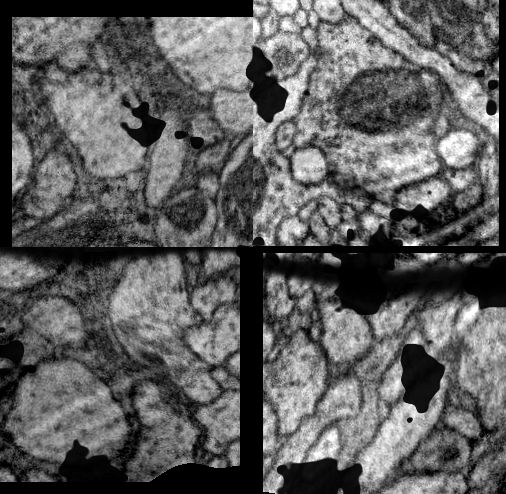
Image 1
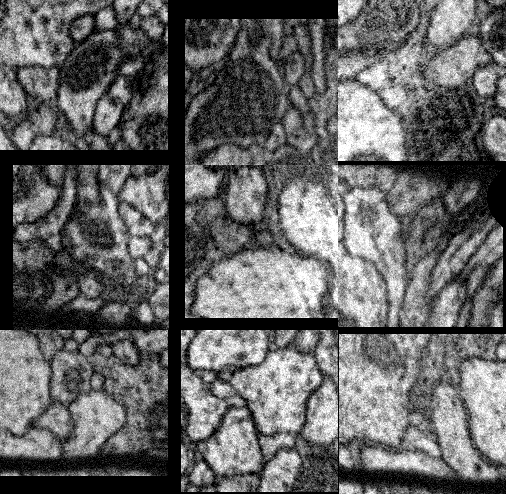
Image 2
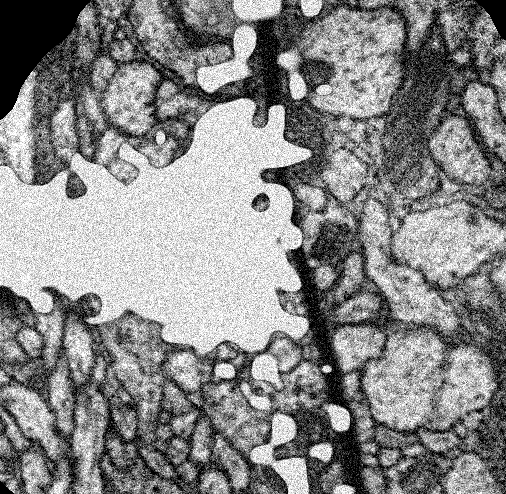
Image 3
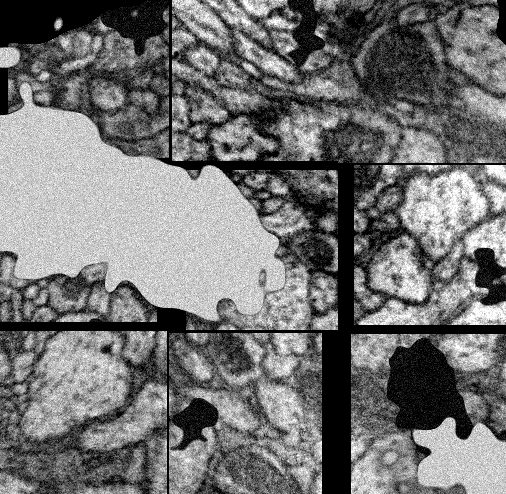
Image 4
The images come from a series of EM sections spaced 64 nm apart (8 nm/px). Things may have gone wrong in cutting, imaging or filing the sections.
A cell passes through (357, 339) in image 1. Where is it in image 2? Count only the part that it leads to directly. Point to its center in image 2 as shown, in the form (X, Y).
(326, 414)

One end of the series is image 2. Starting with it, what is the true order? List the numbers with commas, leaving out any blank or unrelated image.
2, 4, 3, 1

